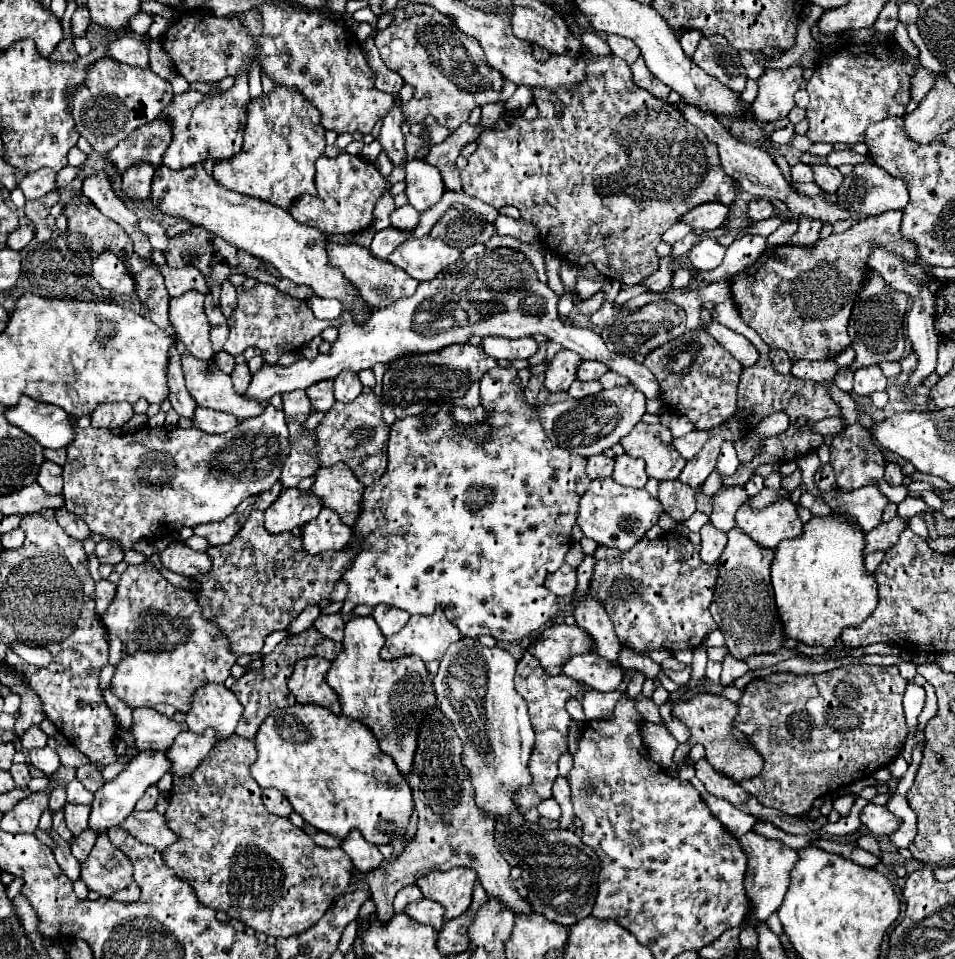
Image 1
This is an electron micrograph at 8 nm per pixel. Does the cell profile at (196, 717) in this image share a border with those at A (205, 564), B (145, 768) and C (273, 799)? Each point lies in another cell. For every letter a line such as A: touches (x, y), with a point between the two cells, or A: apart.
A: apart
B: apart
C: apart

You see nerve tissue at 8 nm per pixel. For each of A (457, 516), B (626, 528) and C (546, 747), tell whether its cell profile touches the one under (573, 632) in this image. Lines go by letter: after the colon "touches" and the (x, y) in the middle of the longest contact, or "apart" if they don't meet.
A: touches (539, 631)
B: apart
C: touches (540, 663)

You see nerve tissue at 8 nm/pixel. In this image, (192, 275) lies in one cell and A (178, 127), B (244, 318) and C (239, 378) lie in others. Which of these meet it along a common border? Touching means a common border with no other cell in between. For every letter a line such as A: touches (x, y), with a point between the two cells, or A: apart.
A: apart
B: apart
C: apart

